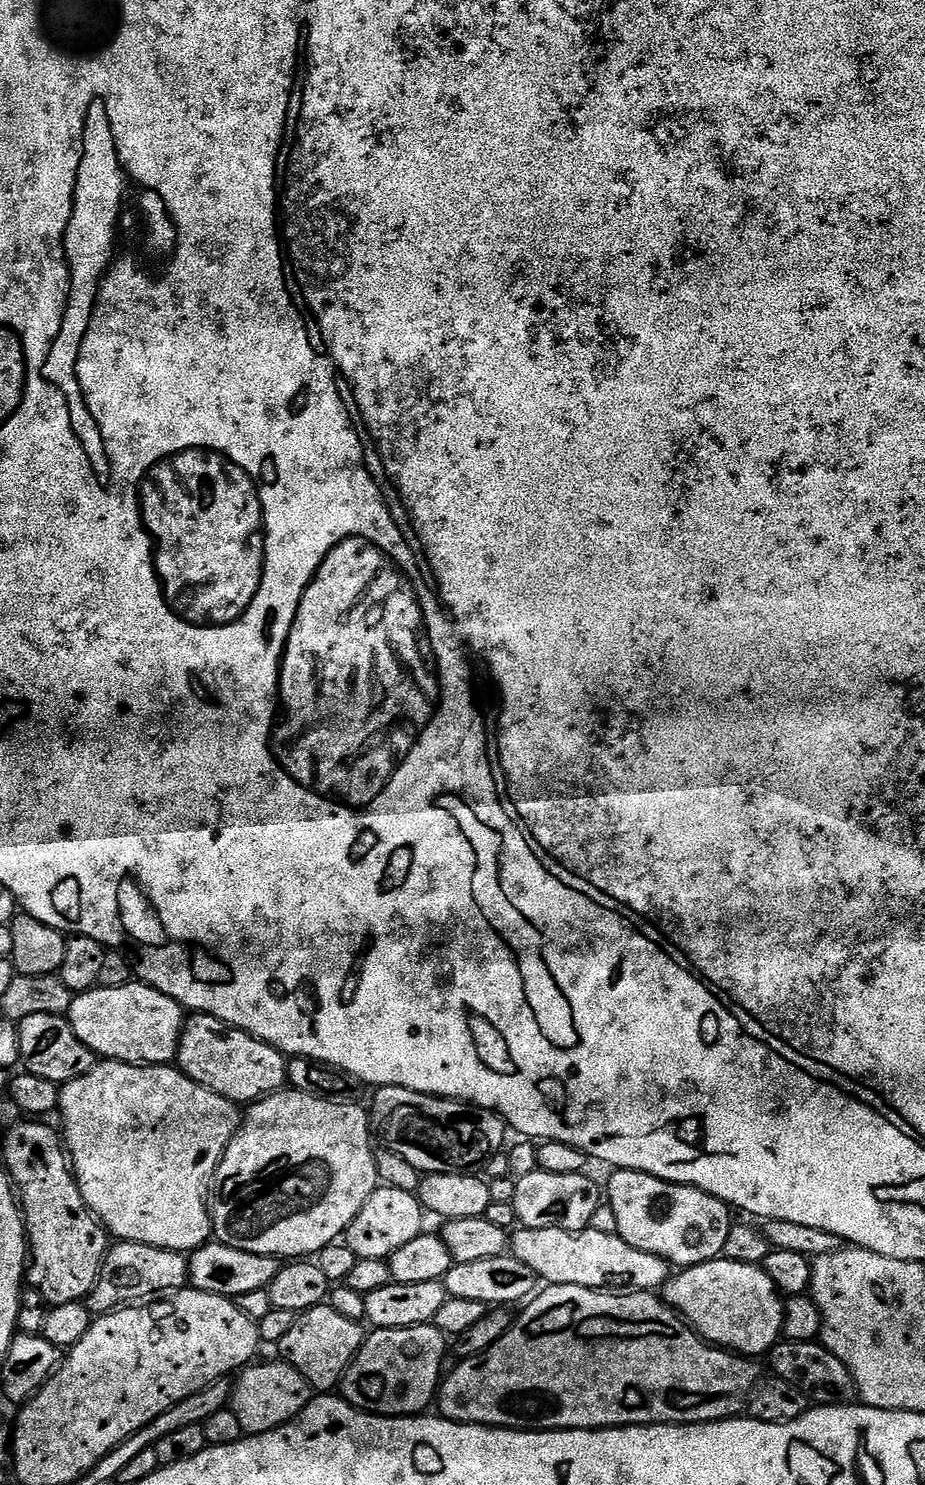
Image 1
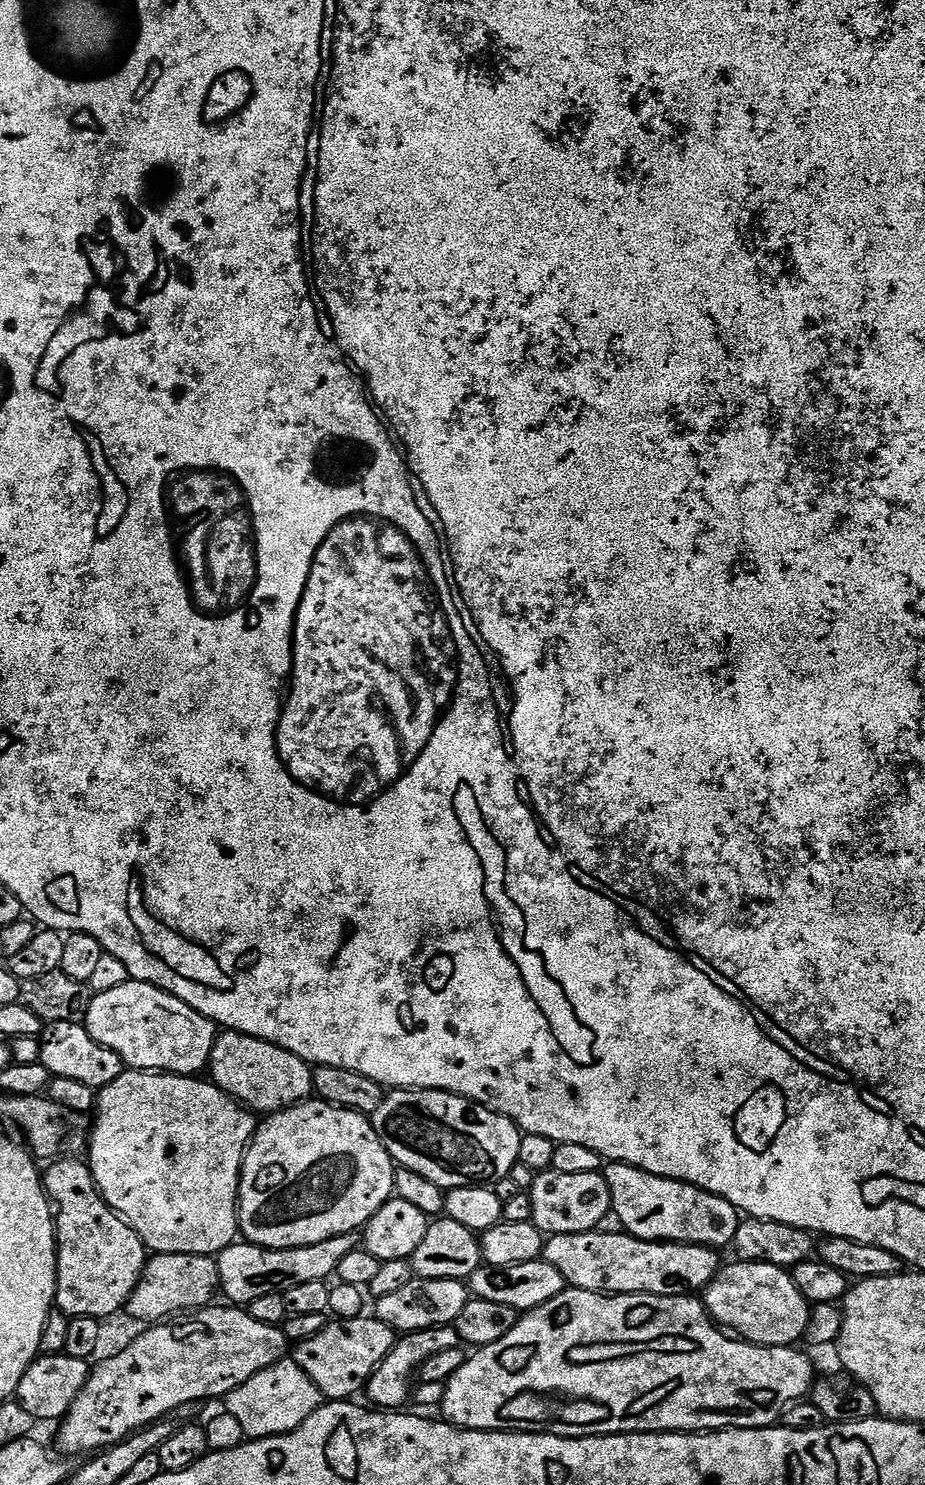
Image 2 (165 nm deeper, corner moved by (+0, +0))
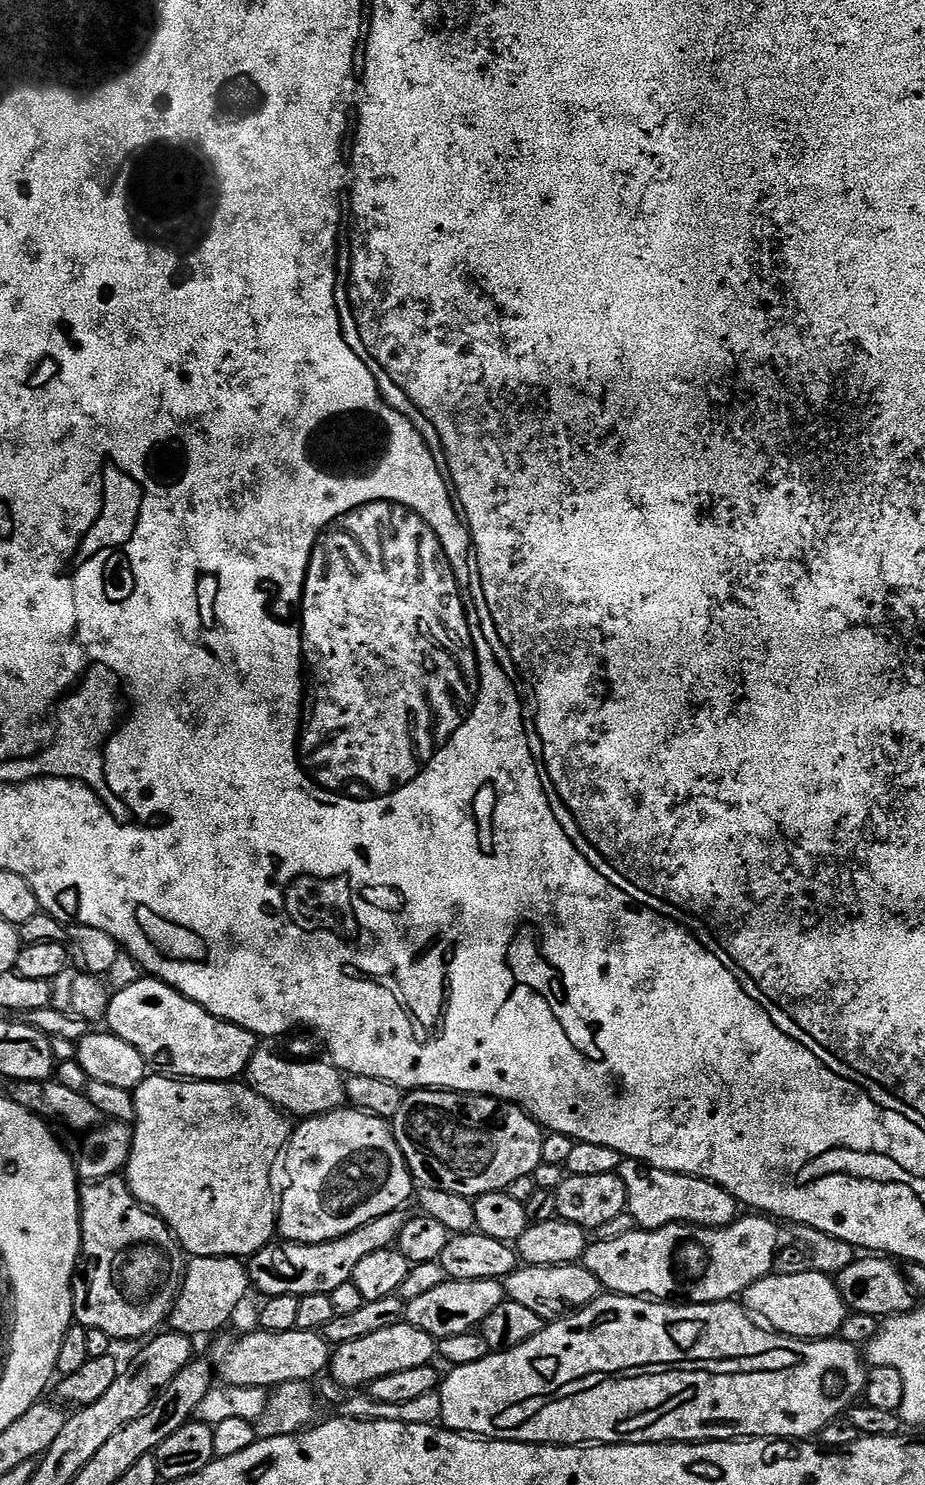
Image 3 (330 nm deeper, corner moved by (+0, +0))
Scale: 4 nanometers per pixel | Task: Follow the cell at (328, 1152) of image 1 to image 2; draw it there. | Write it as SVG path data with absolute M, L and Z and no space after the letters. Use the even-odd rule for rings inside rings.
M319 1098L271 1113L259 1121L240 1171L240 1197L236 1203L239 1235L259 1248L308 1248L335 1236L355 1233L382 1210L387 1200L393 1199L396 1169L392 1155L382 1146L365 1113L336 1108Z

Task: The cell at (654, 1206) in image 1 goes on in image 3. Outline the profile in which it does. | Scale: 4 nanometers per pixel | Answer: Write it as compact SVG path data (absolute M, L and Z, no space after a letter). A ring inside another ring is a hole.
M621 1159L618 1175L626 1186L627 1212L641 1229L665 1228L668 1224L691 1224L702 1228L725 1228L737 1219L738 1202L724 1188L697 1176L683 1176L651 1168L641 1160Z

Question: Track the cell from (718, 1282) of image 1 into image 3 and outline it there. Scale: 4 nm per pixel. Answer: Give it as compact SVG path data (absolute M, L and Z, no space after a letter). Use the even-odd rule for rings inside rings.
M803 1271L792 1272L789 1276L763 1276L743 1292L743 1307L781 1336L795 1336L797 1340L833 1339L839 1333L844 1319L850 1315L850 1309L836 1288L833 1277L821 1272Z

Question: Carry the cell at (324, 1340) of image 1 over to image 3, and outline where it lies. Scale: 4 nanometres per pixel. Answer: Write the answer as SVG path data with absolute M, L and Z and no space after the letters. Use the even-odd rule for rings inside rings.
M401 1322L375 1334L366 1334L366 1338L358 1338L355 1342L335 1345L326 1372L340 1388L364 1390L378 1378L386 1378L386 1374L398 1374L401 1370L414 1370L414 1366L432 1364L437 1356L438 1342L433 1336L426 1334L426 1330Z

